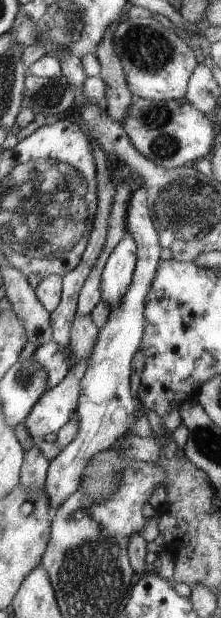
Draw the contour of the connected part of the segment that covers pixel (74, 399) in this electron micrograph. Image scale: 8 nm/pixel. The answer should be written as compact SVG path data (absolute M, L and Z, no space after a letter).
M89 359L76 361L66 378L47 393L33 407L24 425L34 441L44 440L50 433L58 433L76 413L81 379L89 365Z

